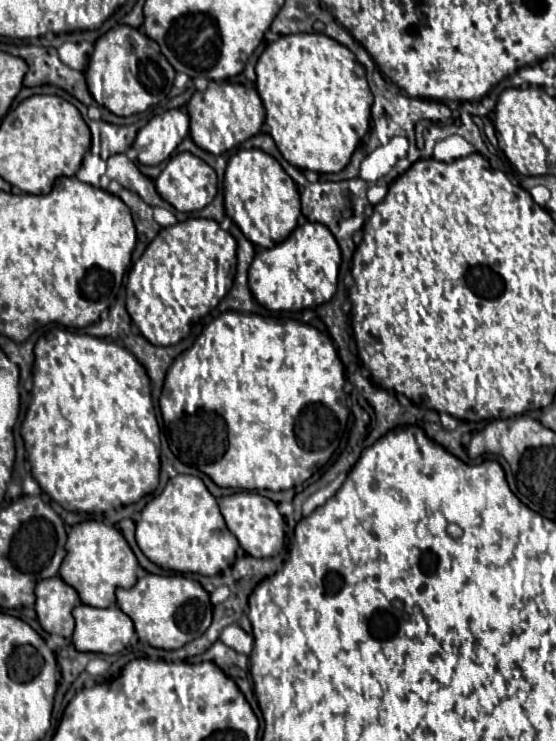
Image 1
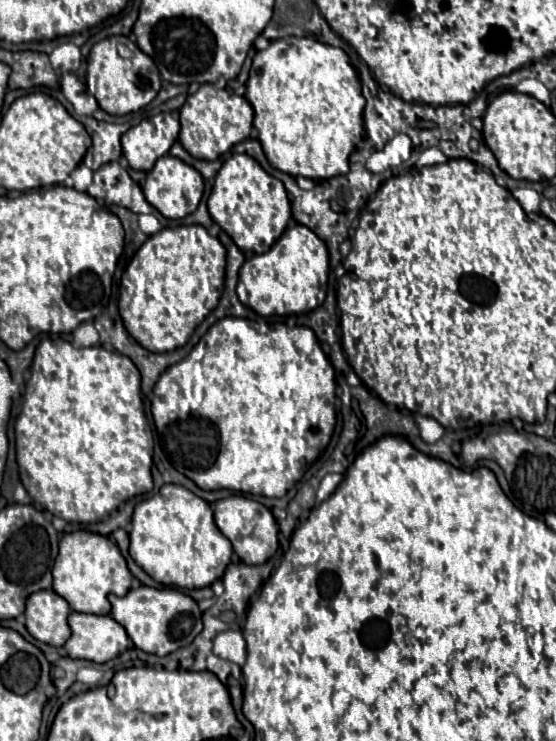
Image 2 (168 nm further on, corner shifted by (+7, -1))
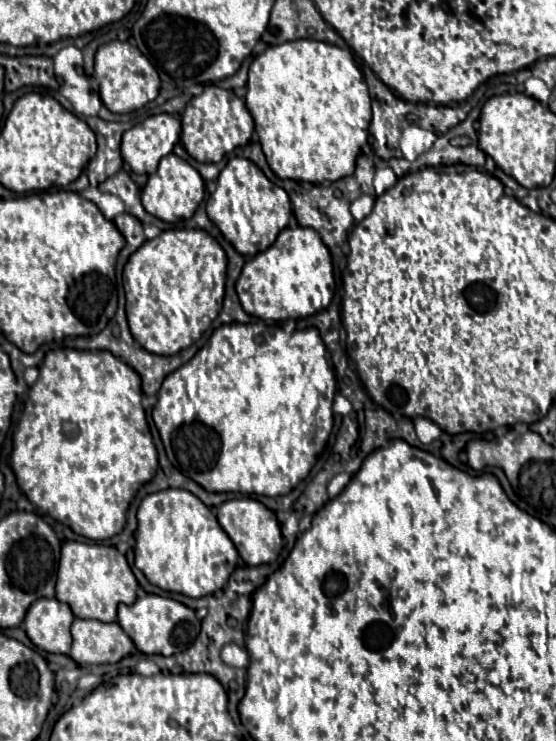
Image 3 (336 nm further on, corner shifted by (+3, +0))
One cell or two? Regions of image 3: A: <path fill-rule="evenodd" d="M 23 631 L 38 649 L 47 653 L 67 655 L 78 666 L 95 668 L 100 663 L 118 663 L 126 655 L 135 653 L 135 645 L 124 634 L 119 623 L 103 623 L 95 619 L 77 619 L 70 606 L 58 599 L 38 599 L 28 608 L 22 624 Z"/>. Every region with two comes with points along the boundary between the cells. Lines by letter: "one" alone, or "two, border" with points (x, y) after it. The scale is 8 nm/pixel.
A: two, border (74, 617), (70, 626), (72, 642), (69, 655)

